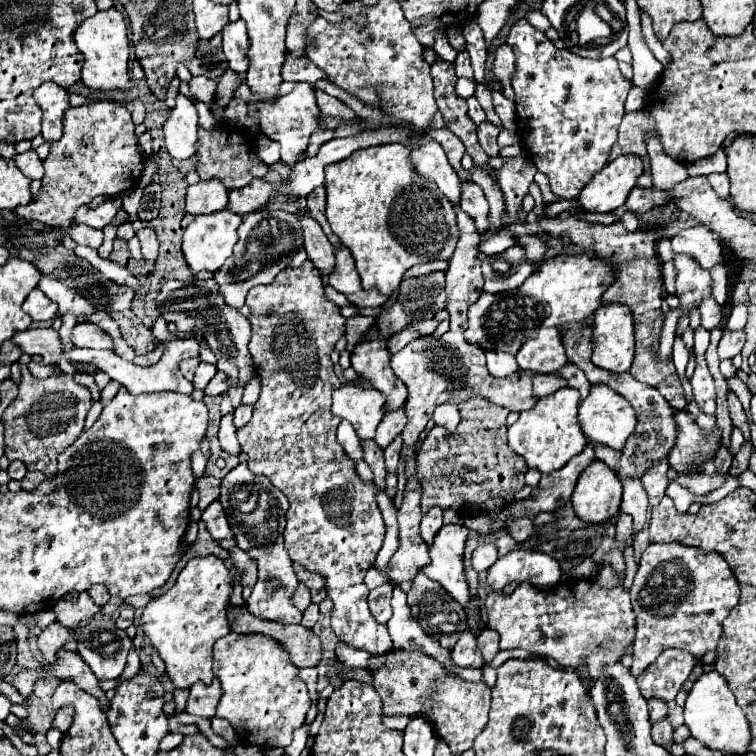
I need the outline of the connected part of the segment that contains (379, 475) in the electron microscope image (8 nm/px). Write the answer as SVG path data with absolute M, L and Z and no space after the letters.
M361 441L363 447L363 461L371 467L373 475L375 475L375 485L385 491L385 461L383 461L383 451L379 447L375 447L373 441Z

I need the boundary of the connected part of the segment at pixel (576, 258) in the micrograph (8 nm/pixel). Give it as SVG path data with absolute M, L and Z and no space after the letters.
M557 255L545 259L521 287L497 295L483 293L479 301L469 307L465 339L485 351L505 351L515 355L541 327L561 327L593 315L611 281L613 271L603 259L589 255Z

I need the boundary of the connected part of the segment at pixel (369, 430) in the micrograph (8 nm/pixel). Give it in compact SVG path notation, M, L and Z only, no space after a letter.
M343 383L333 391L333 415L347 419L359 439L373 439L379 421L383 419L385 397L375 389L363 389L355 383Z

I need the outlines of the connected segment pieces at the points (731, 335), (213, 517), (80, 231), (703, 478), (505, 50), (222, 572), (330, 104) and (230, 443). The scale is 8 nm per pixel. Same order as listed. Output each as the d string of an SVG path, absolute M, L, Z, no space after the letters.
M725 331L721 341L719 341L719 347L717 347L719 359L735 357L737 353L741 353L743 345L745 345L745 333L743 331Z
M213 501L201 515L201 521L205 523L207 531L211 533L211 537L215 541L223 541L223 539L233 539L233 531L225 519L223 507L219 501Z
M73 225L69 229L69 235L75 243L79 245L89 245L93 249L99 249L103 243L103 231L97 231L93 227L85 227L85 225Z
M716 472L712 476L706 473L695 476L677 475L674 481L688 488L696 496L705 496L722 486L727 476L728 475L722 475L719 472Z
M503 43L495 49L495 59L493 59L493 75L501 81L503 85L503 95L513 99L513 87L511 87L511 77L515 71L515 55L513 49Z
M215 555L193 557L181 569L173 589L151 599L141 615L139 629L165 661L165 669L175 687L191 687L195 681L211 683L213 679L213 643L229 633L227 605L231 595L229 571Z
M315 91L315 97L317 97L317 107L321 111L319 123L323 123L323 127L327 129L335 129L341 121L351 119L355 115L345 103L327 95L325 91Z
M227 413L223 415L221 419L221 425L219 425L219 443L225 451L229 453L235 453L239 455L241 453L241 447L239 447L239 441L235 437L235 425L233 425L233 413Z

